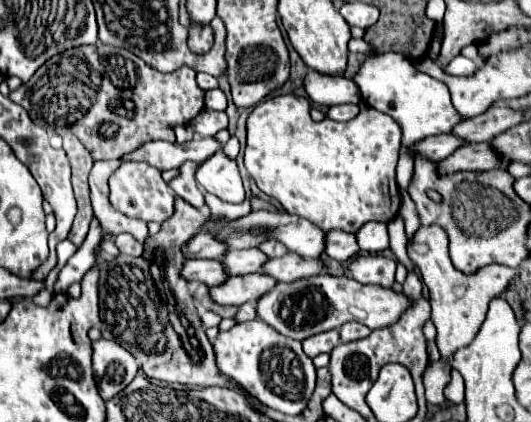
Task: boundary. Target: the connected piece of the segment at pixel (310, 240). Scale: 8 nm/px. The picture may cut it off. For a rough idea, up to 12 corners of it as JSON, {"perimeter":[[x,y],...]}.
{"perimeter":[[250,212],[214,224],[230,248],[256,248],[268,238],[318,258],[326,232],[286,212]]}

